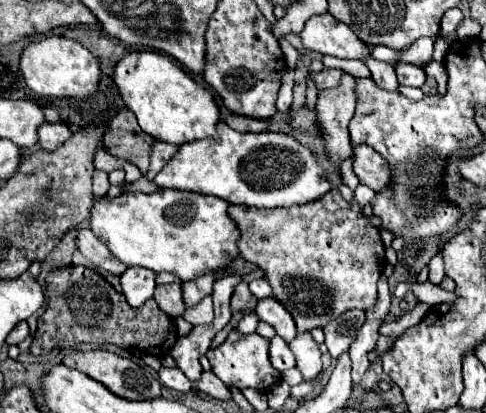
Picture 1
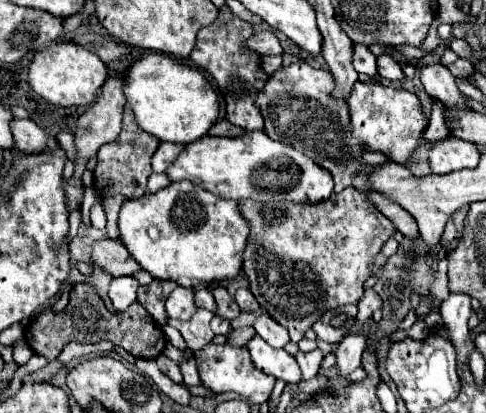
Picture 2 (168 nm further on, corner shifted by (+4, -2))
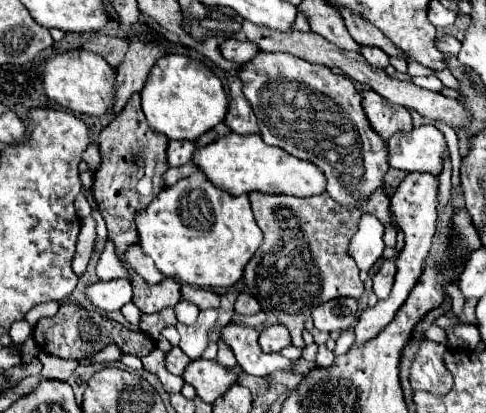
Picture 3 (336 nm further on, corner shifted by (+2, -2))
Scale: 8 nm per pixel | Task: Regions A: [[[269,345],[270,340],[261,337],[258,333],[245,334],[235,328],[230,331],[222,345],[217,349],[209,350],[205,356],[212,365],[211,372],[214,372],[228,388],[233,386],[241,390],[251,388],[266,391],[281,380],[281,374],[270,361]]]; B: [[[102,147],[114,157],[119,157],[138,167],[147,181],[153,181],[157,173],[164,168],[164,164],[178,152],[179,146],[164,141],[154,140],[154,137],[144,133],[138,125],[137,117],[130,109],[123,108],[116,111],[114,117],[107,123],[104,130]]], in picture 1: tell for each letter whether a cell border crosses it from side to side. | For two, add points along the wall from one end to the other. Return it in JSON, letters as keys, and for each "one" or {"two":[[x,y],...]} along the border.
{"A":"one","B":{"two":[[155,140],[149,146],[148,167],[145,175]]}}

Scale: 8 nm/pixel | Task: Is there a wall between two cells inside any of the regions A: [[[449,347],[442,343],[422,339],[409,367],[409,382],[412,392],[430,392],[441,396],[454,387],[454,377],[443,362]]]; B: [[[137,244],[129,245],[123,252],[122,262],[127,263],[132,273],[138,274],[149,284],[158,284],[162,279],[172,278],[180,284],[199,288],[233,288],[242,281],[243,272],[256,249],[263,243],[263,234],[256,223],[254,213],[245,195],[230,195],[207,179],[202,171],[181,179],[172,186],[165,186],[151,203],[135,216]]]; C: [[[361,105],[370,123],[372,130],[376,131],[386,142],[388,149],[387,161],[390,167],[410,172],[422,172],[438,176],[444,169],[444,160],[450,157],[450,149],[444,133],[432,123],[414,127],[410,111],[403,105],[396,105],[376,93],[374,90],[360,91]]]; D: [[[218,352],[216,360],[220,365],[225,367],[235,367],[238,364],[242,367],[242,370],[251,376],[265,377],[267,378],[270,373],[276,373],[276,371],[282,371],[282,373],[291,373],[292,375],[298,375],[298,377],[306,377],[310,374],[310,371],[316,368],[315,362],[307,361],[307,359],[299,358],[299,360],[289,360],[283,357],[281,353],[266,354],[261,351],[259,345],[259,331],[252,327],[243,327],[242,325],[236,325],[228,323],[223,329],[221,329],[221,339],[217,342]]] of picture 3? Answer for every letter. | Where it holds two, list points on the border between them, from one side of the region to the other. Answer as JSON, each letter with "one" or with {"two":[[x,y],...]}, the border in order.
{"A":"one","B":{"two":[[137,243],[151,259],[165,277]]},"C":{"two":[[414,128],[408,131],[397,131],[388,139],[388,142]]},"D":{"two":[[221,338],[230,348],[237,363]]}}

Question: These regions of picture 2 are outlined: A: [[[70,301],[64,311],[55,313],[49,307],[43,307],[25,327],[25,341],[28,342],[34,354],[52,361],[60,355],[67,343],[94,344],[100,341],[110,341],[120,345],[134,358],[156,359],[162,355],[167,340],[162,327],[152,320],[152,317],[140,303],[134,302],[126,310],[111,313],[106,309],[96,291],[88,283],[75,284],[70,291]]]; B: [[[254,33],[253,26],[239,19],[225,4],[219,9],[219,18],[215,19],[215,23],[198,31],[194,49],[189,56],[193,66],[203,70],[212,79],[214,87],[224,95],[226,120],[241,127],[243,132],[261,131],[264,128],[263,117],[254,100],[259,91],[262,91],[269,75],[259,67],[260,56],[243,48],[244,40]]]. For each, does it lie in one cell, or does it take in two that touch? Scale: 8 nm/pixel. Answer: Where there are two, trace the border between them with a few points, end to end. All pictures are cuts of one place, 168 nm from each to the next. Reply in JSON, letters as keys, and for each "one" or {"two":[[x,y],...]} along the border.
{"A":"one","B":"one"}

